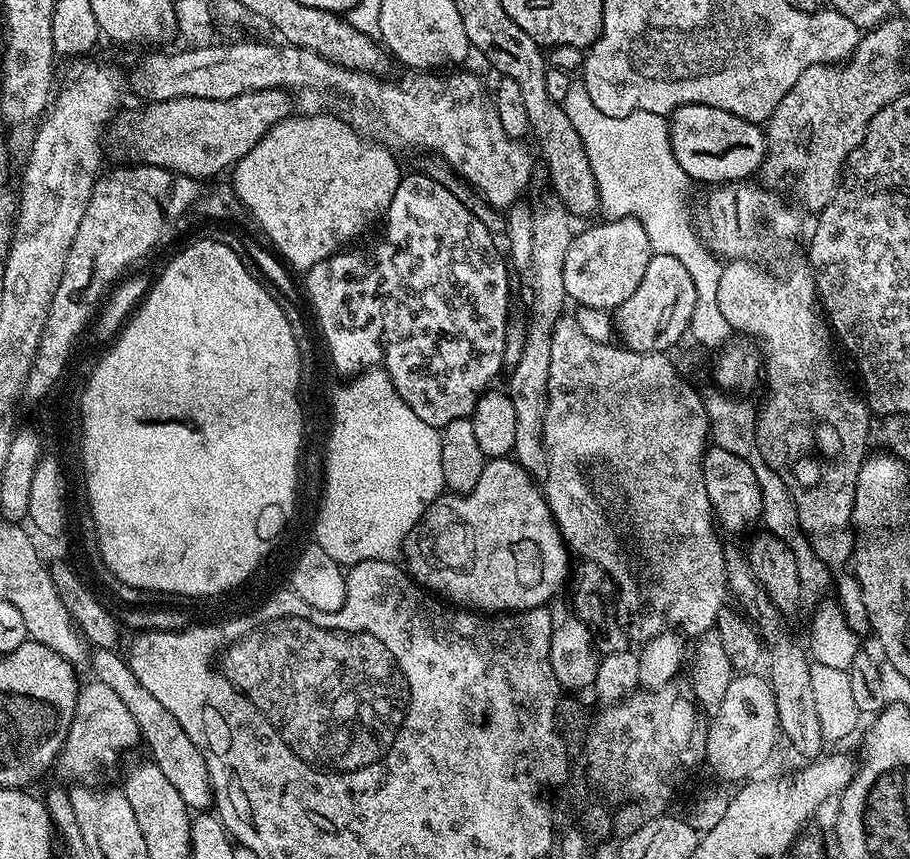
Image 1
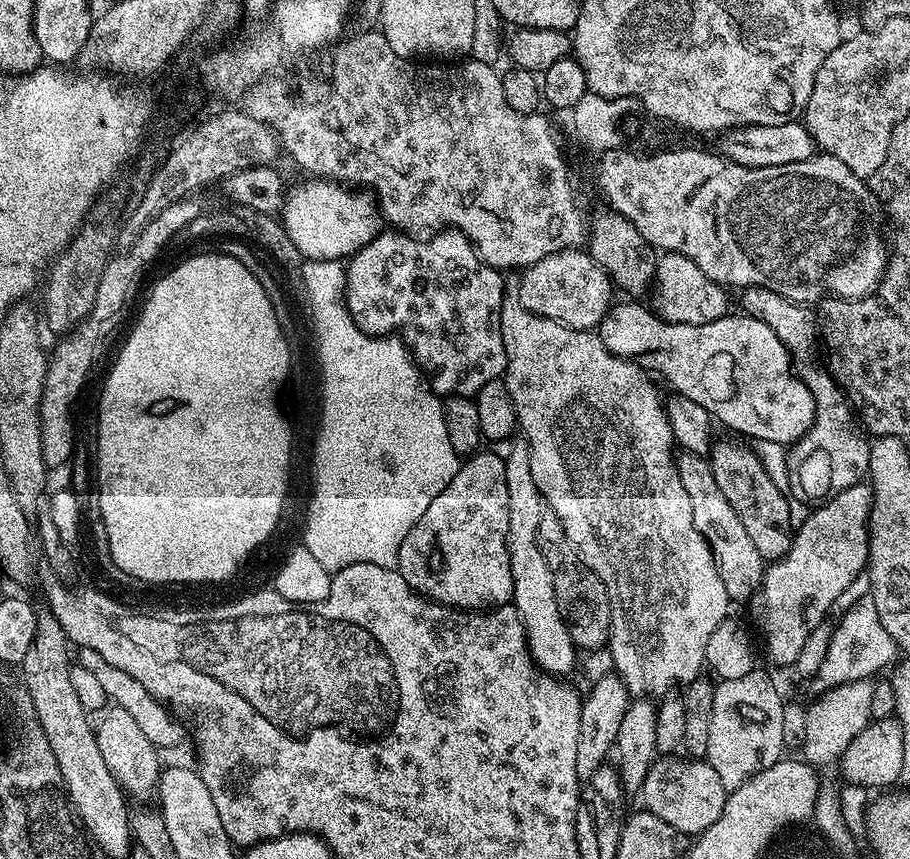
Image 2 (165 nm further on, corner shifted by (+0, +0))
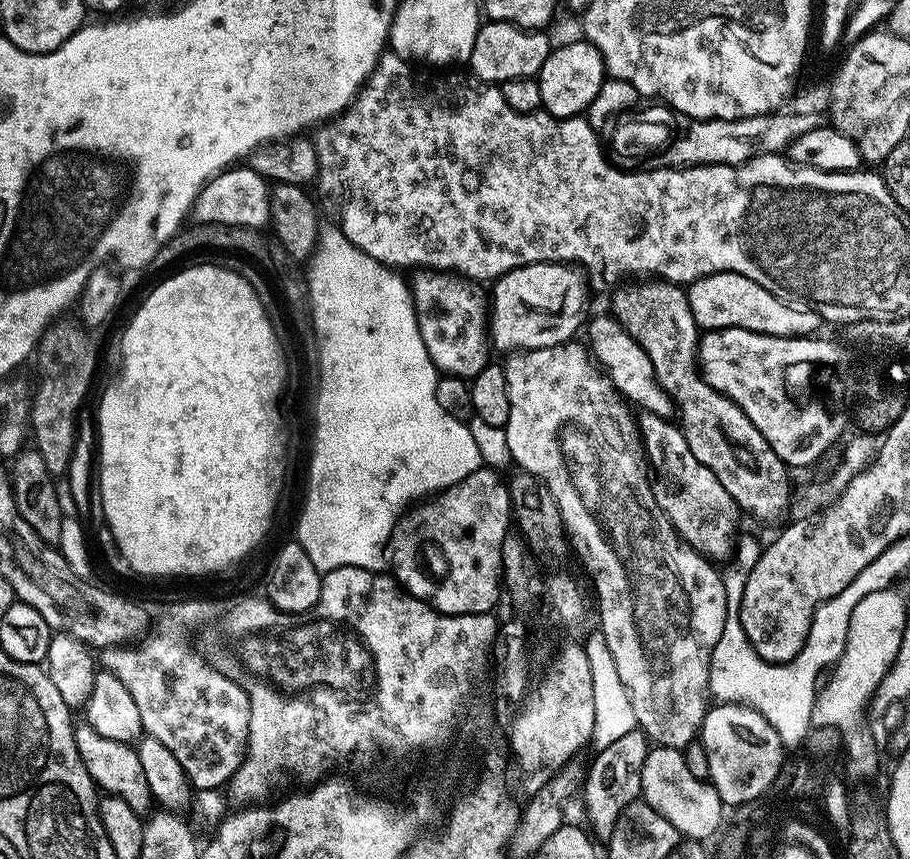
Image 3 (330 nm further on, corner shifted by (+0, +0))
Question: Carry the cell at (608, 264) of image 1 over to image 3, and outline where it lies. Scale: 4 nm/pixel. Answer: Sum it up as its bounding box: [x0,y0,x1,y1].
[490,262,585,354]

